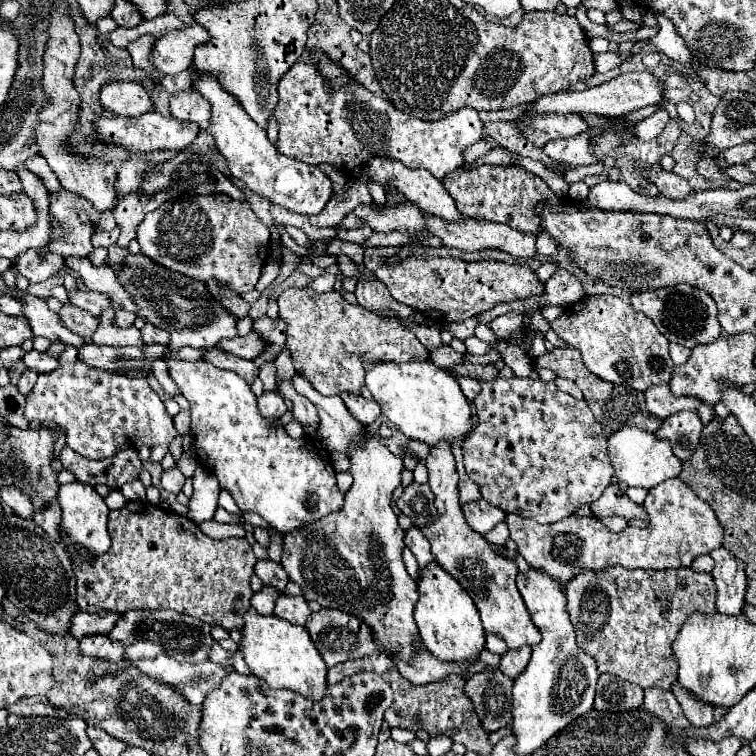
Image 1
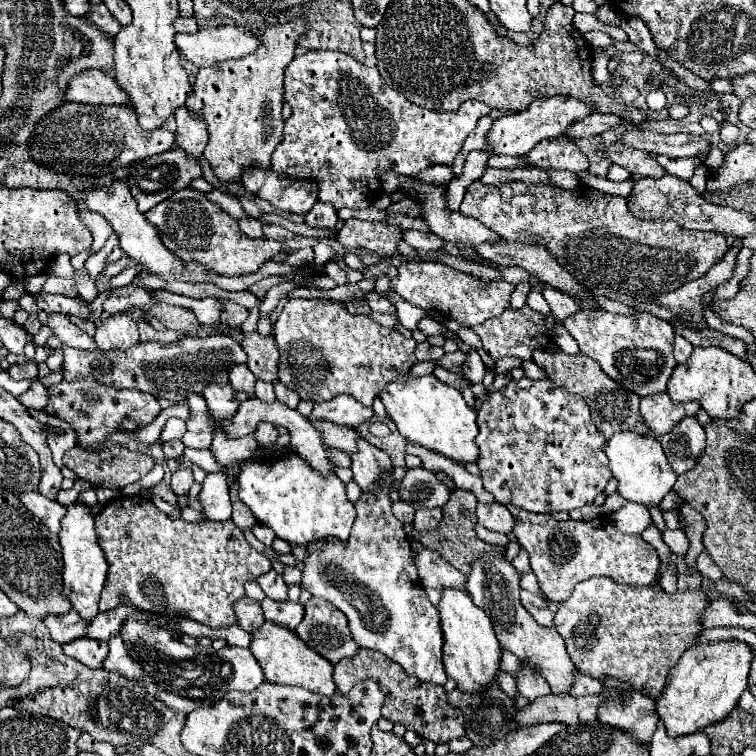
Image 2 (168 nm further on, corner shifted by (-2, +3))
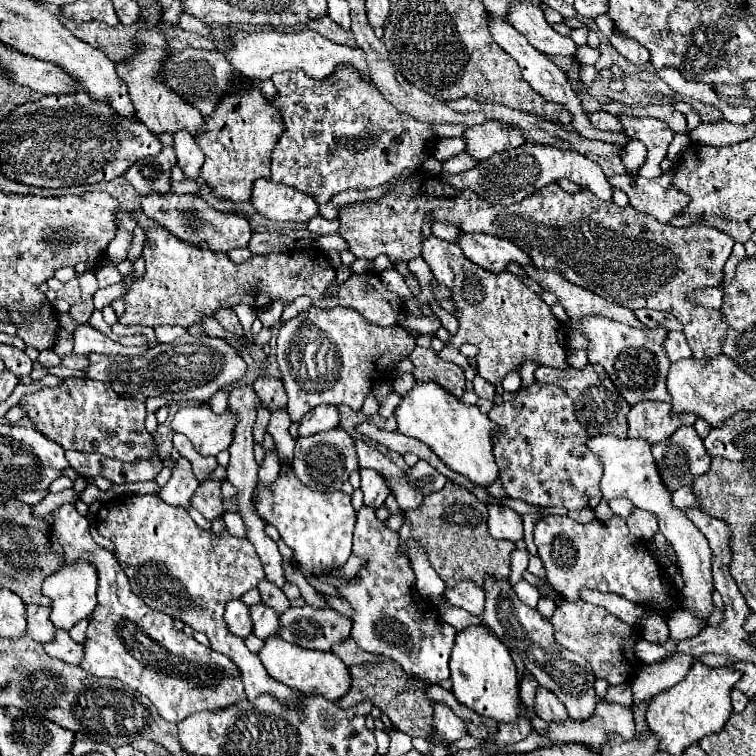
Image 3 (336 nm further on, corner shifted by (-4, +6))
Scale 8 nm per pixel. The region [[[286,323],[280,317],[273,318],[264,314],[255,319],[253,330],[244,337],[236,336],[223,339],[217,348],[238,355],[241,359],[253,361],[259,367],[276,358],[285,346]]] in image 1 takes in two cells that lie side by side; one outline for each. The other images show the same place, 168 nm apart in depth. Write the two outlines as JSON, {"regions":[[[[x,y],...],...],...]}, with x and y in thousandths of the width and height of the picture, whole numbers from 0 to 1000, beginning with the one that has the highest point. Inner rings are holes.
{"regions":[[[[349,415],[343,422],[337,422],[335,427],[335,438],[343,443],[348,443],[348,448],[353,450],[354,458],[352,466],[335,476],[339,485],[343,485],[360,474],[365,474],[373,460],[377,458],[378,427],[370,419],[361,421]]],[[[332,437],[332,440],[323,446],[295,448],[295,452],[288,454],[287,460],[315,470],[319,475],[335,478],[352,466],[353,458],[354,452],[348,448],[348,443]]]]}

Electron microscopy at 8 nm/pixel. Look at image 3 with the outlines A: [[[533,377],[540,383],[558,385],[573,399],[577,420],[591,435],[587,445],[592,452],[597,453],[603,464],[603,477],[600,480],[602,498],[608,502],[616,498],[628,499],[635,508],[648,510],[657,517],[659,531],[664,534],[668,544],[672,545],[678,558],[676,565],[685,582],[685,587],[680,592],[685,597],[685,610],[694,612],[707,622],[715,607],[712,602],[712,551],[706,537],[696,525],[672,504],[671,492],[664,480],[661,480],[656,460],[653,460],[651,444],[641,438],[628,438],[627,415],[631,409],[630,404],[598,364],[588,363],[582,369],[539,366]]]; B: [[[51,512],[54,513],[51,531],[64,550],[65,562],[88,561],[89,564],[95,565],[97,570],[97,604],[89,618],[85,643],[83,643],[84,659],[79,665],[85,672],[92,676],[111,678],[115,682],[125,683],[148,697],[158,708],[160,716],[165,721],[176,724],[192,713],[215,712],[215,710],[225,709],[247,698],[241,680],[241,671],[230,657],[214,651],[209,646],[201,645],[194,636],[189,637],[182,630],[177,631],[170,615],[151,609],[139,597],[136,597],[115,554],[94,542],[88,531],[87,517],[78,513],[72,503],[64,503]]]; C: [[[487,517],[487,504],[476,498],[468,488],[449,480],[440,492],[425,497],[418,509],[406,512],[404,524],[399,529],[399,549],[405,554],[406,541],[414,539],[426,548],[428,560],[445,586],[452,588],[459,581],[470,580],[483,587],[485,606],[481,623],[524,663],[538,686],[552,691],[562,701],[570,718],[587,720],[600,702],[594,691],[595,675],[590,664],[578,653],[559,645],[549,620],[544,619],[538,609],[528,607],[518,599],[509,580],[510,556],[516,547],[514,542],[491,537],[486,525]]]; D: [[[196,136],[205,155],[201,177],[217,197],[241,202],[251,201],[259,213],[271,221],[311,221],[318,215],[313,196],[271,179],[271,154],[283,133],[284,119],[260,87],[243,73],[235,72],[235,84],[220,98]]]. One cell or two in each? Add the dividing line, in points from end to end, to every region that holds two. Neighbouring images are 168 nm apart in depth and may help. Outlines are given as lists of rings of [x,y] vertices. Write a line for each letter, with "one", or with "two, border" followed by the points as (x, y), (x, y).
A: two, border (591, 436), (611, 434), (627, 438)
B: one
C: two, border (508, 578), (498, 578), (488, 574), (482, 581), (483, 586)
D: two, border (270, 178), (261, 177), (252, 184), (249, 200)

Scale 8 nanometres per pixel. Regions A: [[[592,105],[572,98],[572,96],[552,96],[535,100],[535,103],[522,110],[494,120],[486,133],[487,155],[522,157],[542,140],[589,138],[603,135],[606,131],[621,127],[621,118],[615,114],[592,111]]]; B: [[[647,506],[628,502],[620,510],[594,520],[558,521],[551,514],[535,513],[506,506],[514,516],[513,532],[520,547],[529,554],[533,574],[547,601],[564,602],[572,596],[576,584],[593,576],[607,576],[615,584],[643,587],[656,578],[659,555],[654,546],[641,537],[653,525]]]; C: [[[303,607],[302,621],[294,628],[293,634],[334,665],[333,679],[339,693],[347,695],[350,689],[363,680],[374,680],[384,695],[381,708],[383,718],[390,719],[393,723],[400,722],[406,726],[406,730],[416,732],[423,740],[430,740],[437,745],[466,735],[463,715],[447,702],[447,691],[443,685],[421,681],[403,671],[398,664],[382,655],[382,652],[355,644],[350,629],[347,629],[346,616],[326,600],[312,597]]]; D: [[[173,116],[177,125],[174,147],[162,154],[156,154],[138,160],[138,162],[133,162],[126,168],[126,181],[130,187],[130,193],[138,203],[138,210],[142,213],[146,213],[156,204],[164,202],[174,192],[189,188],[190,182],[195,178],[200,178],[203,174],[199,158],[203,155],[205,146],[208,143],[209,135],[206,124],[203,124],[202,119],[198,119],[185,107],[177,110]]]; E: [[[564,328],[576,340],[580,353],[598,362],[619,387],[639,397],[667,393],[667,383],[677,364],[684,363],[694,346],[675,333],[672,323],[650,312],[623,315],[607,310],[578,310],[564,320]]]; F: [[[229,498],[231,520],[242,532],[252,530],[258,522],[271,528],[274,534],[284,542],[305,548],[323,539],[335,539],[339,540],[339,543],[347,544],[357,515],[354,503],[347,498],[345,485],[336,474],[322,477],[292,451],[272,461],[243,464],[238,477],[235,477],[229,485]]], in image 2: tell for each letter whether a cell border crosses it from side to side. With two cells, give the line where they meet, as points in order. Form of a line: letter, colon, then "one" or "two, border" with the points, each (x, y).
A: two, border (592, 111), (578, 121), (574, 121), (568, 127), (564, 134), (565, 136)
B: two, border (609, 515), (610, 520), (621, 531), (640, 535)
C: two, border (360, 646), (352, 655), (340, 659), (334, 665)
D: two, border (174, 146), (179, 147), (187, 155), (198, 160)
E: two, border (675, 333), (673, 336), (672, 355), (677, 363)
F: two, border (238, 477), (238, 498), (257, 521)

